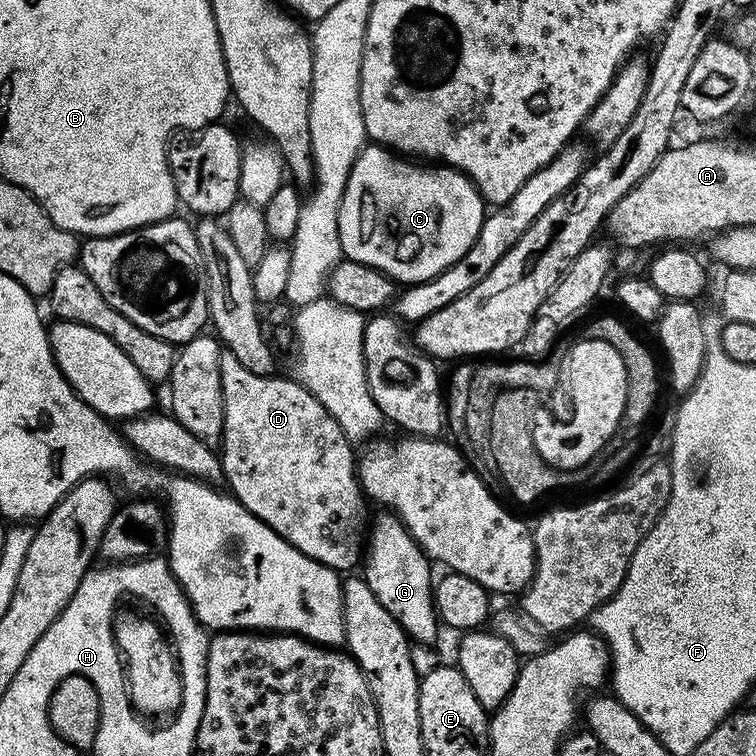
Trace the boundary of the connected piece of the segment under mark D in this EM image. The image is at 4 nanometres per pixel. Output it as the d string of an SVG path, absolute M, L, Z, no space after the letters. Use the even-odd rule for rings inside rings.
M227 350L221 351L220 354L220 373L222 374L222 394L224 395L224 439L218 455L221 464L224 465L224 480L232 487L229 488L231 495L240 501L243 508L250 510L250 514L254 514L263 524L270 526L270 530L274 530L282 539L290 542L290 546L294 546L302 554L314 558L314 562L331 568L337 574L351 573L355 569L352 567L356 563L358 563L357 565L361 563L362 549L366 544L366 520L364 524L366 497L360 487L358 460L354 452L352 456L353 441L346 438L342 426L338 426L338 422L334 422L334 418L326 410L326 406L322 406L322 402L318 402L318 398L314 398L314 394L307 392L303 384L295 379L292 379L293 381L283 380L280 374L271 376L250 374L250 370L242 367L238 358L234 358L234 354L230 354Z

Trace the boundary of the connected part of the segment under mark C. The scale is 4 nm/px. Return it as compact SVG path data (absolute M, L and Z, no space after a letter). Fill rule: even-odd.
M365 146L350 170L336 217L342 250L347 259L377 268L393 281L407 286L434 278L465 256L478 238L485 215L486 205L479 190L455 168L425 166L383 146Z

